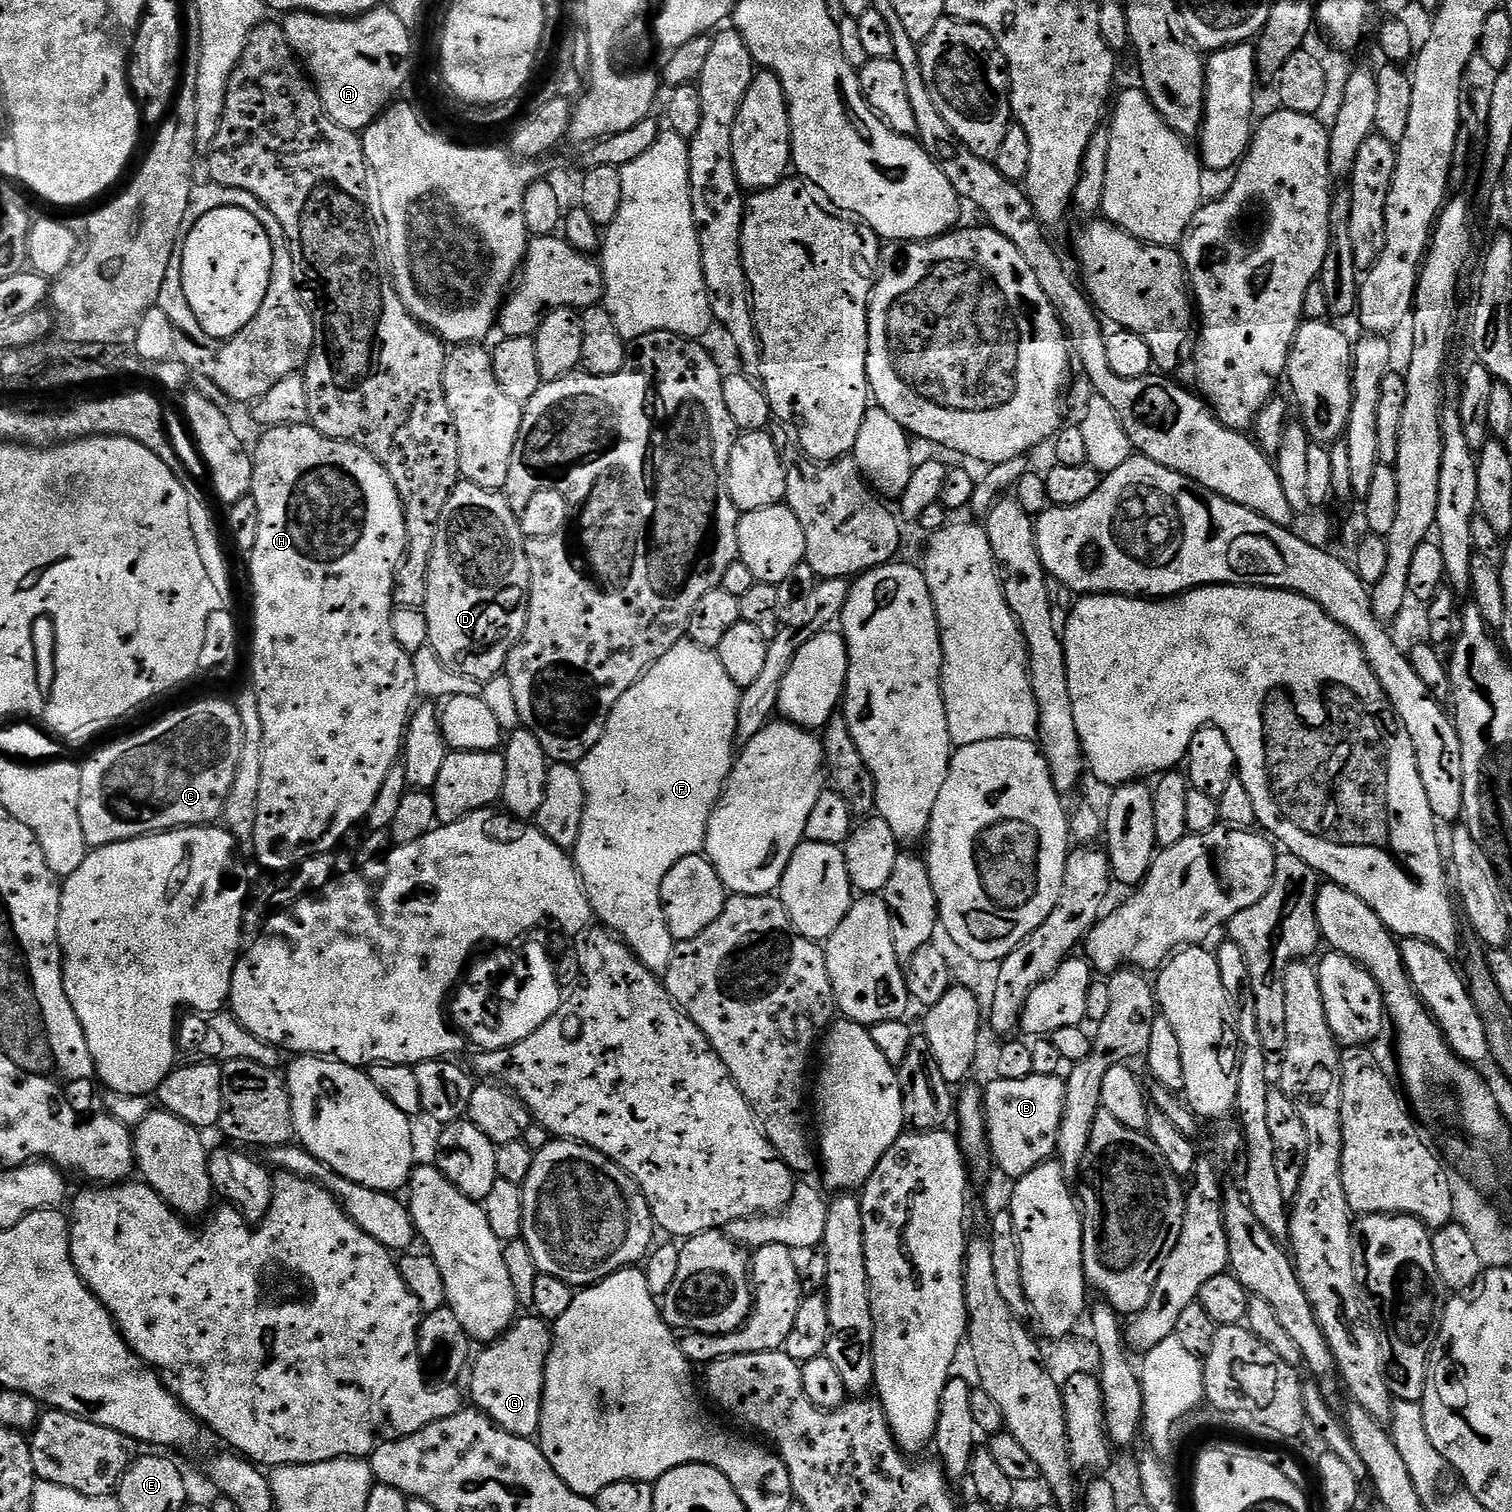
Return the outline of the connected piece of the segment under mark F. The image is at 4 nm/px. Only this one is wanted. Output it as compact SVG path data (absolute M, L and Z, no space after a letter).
M690 639L679 640L614 706L610 718L606 722L606 730L602 738L598 738L598 746L586 754L579 762L580 777L582 786L586 794L586 806L582 814L582 830L578 834L578 842L574 849L574 859L576 869L580 872L580 877L584 883L584 889L588 895L588 901L592 907L595 919L609 932L620 937L631 952L650 969L651 972L662 974L666 966L670 966L670 954L672 953L673 938L670 934L670 926L666 926L666 914L662 910L662 878L670 874L670 866L674 862L682 862L682 858L687 856L699 856L704 852L706 842L706 830L710 822L710 814L714 806L719 802L721 794L724 793L724 784L728 780L728 775L732 773L734 757L738 752L736 742L736 727L738 726L738 702L740 701L741 689L726 674L722 662L717 658L715 651L711 648L703 648L700 644L694 643Z

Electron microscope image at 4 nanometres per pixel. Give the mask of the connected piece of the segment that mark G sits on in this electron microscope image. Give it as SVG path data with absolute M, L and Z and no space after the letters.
M535 1314L527 1315L521 1315L503 1336L499 1336L485 1347L488 1349L476 1362L474 1360L470 1368L470 1376L472 1372L470 1400L499 1428L505 1428L515 1436L532 1438L540 1430L544 1375L548 1355L552 1349L552 1328L549 1321L541 1320Z

